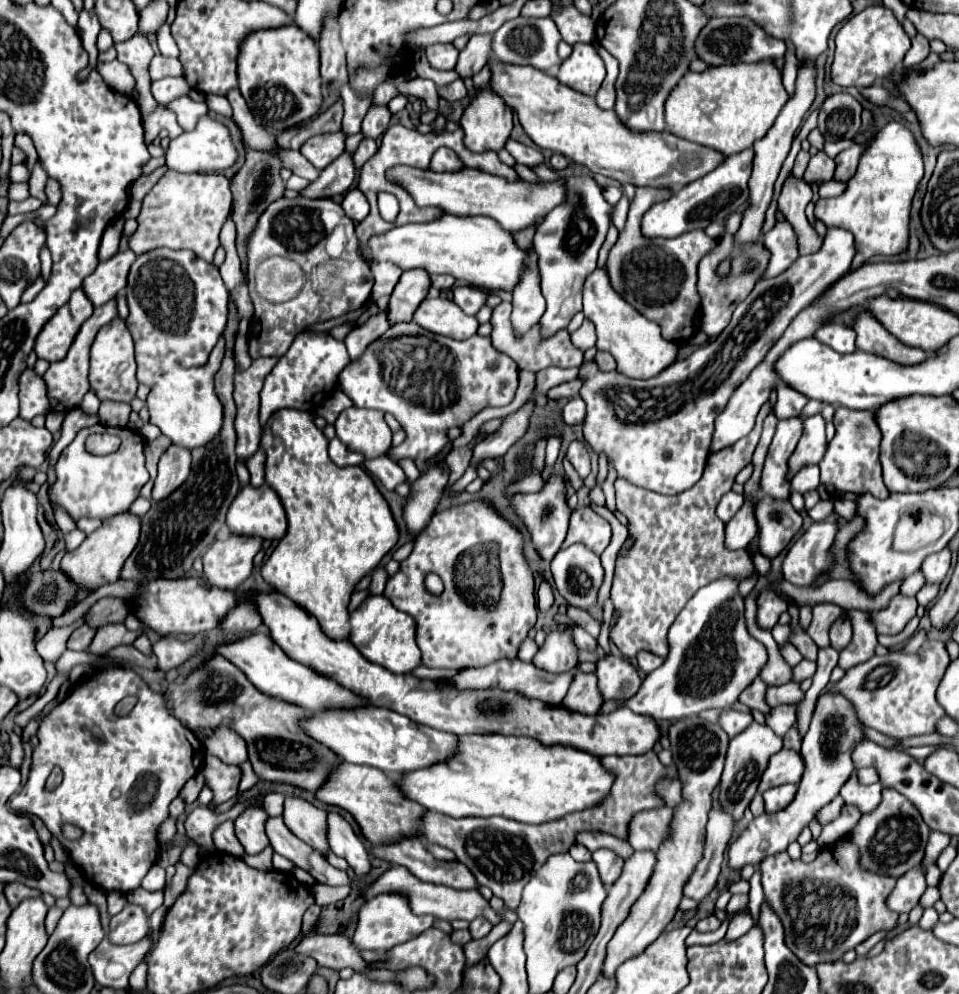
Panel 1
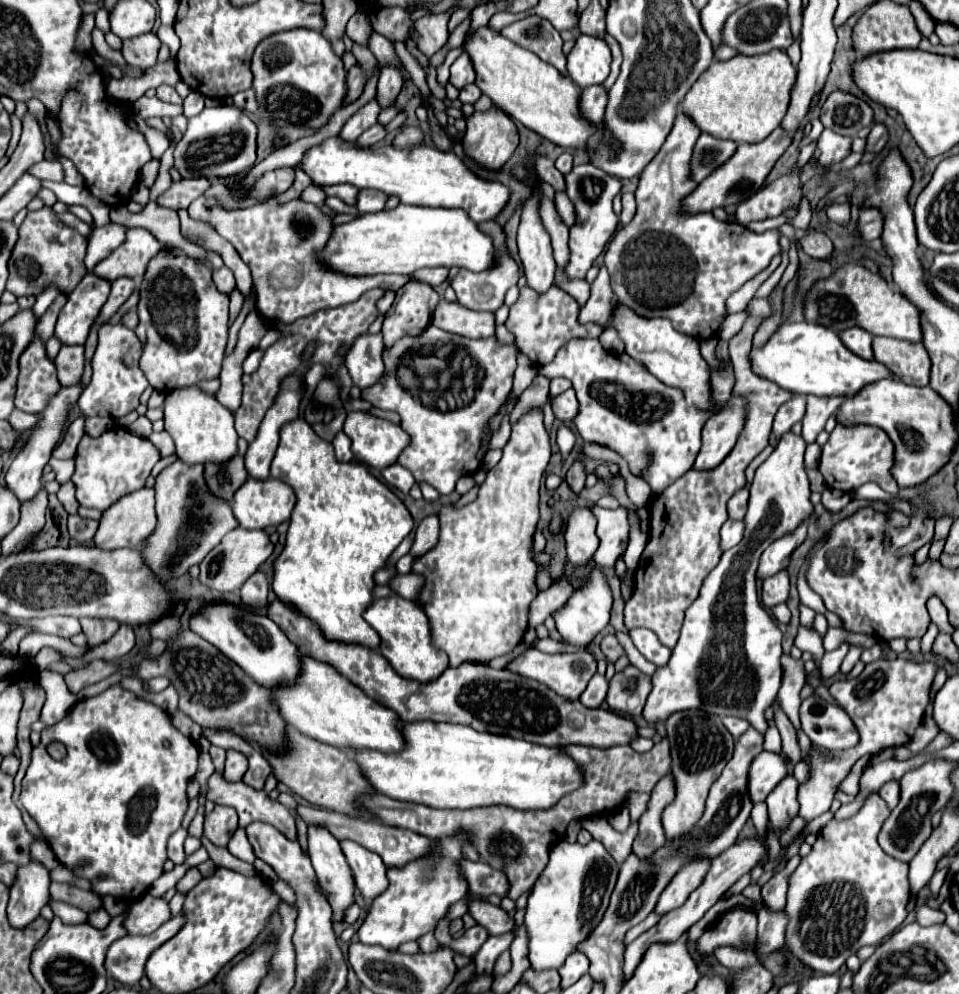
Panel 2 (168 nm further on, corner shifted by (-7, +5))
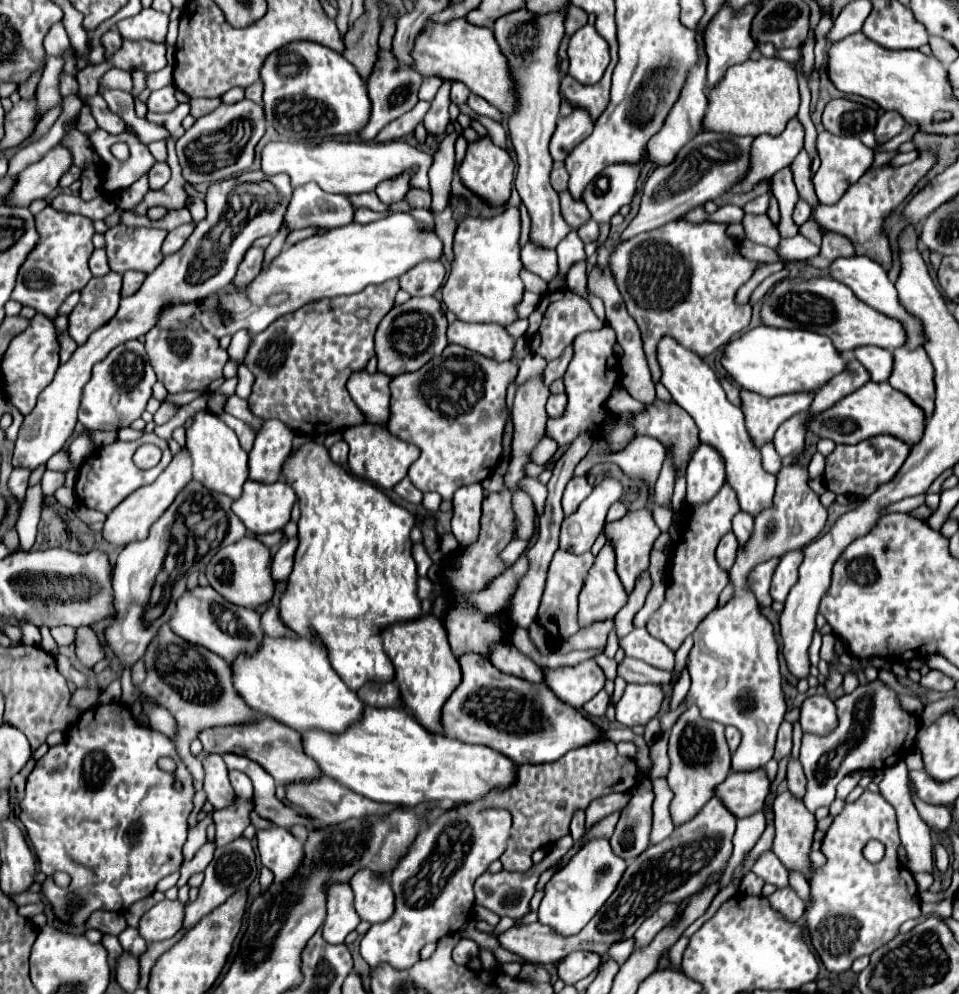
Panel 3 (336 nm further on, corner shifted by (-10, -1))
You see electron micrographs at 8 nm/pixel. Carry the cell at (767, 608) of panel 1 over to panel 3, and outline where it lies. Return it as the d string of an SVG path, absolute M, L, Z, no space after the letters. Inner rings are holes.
M801 550L785 552L779 558L779 564L775 568L773 582L771 582L773 600L785 602L785 596L789 594L789 588L793 588L793 584L797 582L797 568L799 568L801 560L803 560L803 552Z

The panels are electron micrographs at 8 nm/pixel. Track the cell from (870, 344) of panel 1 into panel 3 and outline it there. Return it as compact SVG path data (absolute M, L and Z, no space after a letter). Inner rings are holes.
M897 348L893 354L895 354L895 366L889 384L895 390L909 396L911 402L925 412L925 418L931 418L935 384L933 384L933 364L925 348L915 350Z

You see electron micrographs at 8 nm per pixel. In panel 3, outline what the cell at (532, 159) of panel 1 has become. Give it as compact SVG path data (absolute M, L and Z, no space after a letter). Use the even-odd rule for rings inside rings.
M561 192L559 198L561 198L561 214L563 214L565 222L571 224L573 230L579 230L583 224L587 224L591 220L591 214L583 202L573 204L573 200L569 200L567 192Z

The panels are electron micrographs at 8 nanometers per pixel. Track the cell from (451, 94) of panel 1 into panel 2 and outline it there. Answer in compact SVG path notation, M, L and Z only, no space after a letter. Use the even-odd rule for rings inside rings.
M468 84L468 86L464 86L462 90L460 90L460 102L462 104L466 104L466 102L470 102L470 104L474 104L478 98L480 98L480 88L476 86L476 84Z

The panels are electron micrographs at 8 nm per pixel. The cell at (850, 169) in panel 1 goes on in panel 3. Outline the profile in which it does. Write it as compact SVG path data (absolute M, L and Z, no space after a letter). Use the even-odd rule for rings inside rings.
M885 112L879 118L879 122L877 122L877 126L875 126L873 132L875 132L877 142L885 144L893 136L897 136L903 128L905 128L905 120L903 120L903 116L899 112Z

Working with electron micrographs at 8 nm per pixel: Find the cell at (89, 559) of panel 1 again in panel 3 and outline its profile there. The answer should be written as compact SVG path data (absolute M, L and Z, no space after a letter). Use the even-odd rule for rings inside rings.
M181 448L171 464L157 476L157 480L149 486L143 486L139 490L135 490L129 498L125 498L109 516L107 516L107 522L105 522L105 528L103 528L103 534L105 534L105 540L117 544L117 546L125 546L129 544L129 540L143 540L145 536L149 536L149 528L153 526L153 522L157 522L165 508L169 508L175 500L175 496L193 480L191 476L191 458L189 458L189 452L185 448Z

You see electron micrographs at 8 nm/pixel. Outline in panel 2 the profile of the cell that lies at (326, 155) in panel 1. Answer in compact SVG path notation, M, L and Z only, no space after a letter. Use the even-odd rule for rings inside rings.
M370 100L366 106L362 106L340 130L340 138L344 142L356 142L356 138L376 124L376 116L380 114L380 106L376 100Z

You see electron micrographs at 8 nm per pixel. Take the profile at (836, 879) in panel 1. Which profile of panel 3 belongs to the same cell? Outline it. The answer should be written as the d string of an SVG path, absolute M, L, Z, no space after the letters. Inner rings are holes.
M865 790L861 798L853 804L845 804L841 814L835 816L831 828L826 832L821 852L827 856L827 864L823 868L813 868L813 880L811 880L811 906L807 906L805 920L811 934L811 942L823 962L823 966L831 974L841 974L851 968L853 960L865 954L875 952L879 946L887 944L899 934L899 928L903 922L911 919L921 919L922 912L919 906L919 890L917 882L913 880L913 874L899 864L897 860L897 846L901 846L899 832L897 832L897 816L895 808L875 792ZM871 840L879 840L885 846L885 856L881 862L871 864L863 856L863 846Z

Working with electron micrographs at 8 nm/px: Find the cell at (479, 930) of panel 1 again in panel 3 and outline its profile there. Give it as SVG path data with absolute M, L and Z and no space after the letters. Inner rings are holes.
M461 938L459 944L453 950L453 962L455 964L467 964L471 958L475 958L479 954L479 946L475 940L471 938Z

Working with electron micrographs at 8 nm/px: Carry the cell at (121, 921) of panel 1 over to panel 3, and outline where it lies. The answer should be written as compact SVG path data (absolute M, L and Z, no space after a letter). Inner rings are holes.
M163 900L141 918L139 932L147 940L147 944L173 938L181 930L183 916L185 906L179 900Z

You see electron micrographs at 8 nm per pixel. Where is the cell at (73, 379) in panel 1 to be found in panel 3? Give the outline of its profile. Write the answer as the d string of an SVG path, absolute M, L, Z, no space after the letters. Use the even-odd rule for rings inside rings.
M135 270L125 272L125 274L123 274L123 290L121 290L121 296L127 298L127 296L135 294L135 292L141 288L141 284L143 284L145 278L147 278L145 272L135 272Z

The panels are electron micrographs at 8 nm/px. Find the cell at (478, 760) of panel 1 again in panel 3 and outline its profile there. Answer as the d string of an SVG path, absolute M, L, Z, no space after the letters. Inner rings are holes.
M365 706L363 716L357 724L351 724L341 734L331 734L325 730L305 730L301 732L303 754L313 758L321 772L341 786L367 796L373 802L387 802L387 804L405 804L415 806L421 802L449 802L449 804L465 804L481 800L489 790L503 788L505 784L513 782L517 774L517 766L507 760L505 756L497 754L487 746L473 746L461 740L453 740L441 734L431 734L421 730L421 726L401 708L373 708Z

